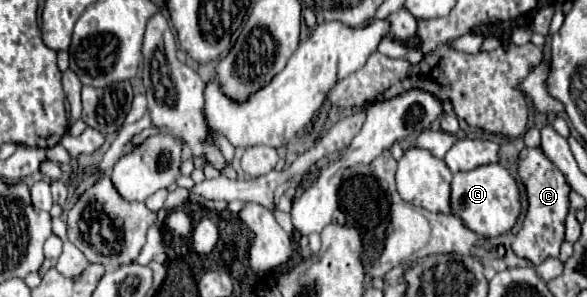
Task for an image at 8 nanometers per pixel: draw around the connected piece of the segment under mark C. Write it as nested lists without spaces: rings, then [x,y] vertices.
[[[524,148],[518,156],[518,178],[524,184],[528,210],[522,228],[514,236],[512,250],[516,256],[530,260],[534,266],[542,264],[550,256],[558,256],[560,244],[564,242],[564,226],[570,210],[570,184],[566,176],[548,160],[542,148]]]

